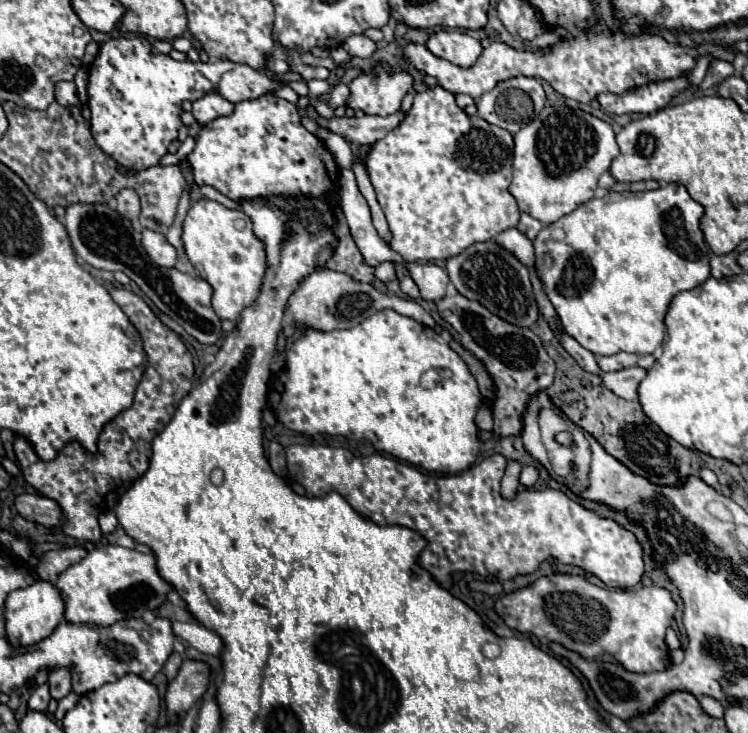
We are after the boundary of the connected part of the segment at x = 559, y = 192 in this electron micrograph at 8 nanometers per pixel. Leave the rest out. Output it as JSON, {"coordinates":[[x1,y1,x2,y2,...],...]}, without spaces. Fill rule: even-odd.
{"coordinates":[[545,106,535,120,531,120,527,126,523,126,515,136,515,150,513,150,513,180,509,184,509,192,517,200,517,206,521,212,531,214,537,218,543,226,549,226,551,222,557,222,563,214,569,214,583,202,591,200,597,188,599,176,609,170,613,158,619,154,613,128,581,110,571,110,567,106]]}

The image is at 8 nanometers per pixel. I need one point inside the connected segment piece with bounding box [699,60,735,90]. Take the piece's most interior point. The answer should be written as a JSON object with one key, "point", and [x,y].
{"point":[718,70]}

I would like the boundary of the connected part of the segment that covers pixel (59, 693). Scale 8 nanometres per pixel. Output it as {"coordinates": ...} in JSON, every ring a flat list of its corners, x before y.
{"coordinates":[[57,668,49,676,49,686,51,686,51,696,55,700,61,700,71,692,71,670,69,668]]}

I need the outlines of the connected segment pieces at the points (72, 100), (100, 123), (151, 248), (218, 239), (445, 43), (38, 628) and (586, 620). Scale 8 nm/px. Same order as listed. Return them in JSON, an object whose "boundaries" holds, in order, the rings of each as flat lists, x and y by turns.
{"boundaries":[[[57,82,55,84,55,100,65,108,77,106,79,98,77,98,77,90,75,90,75,82]],[[133,36,133,38,111,38,99,46,99,52,91,64,89,72,89,84,87,84,87,104,91,110,91,136,95,144,111,156,117,164,127,166,131,170,145,170,155,164,167,154,169,144,177,138,177,132,181,128,181,104,185,100,197,100,203,94,219,92,229,102,241,102,247,98,259,98,261,94,267,94,271,90,281,88,281,84,269,80,265,72,251,70,249,66,227,62,227,60,215,60,215,62,177,62,167,54,155,54,151,42,145,36]],[[143,228,141,230,141,246,143,250,149,254,149,258,159,264,159,266,175,266,177,264,177,252,175,248,165,240,165,236,161,232]],[[203,198,187,212,181,238,195,274,207,280,215,290,213,310,219,314,219,318,237,322,241,312,257,300,267,270,265,244,253,234,249,216]],[[437,30,435,34,431,34,427,38,425,46,437,58,443,58,443,60,463,66,463,68,473,66,477,62,479,54,483,52,481,42,471,38,469,34,445,32,445,30]],[[37,580,27,588,13,590,7,596,5,608,7,608,7,614,5,614,7,638,15,646,31,646,47,638,57,628,57,624,63,620,63,614,65,614,65,602,61,598,59,588,47,580]],[[577,574,537,578,533,584,505,594,495,602,495,612,509,628,533,634,541,644,557,642,585,660,609,652,625,670,637,674,667,668,669,650,665,630,673,622,675,608,665,588,635,586,631,590,613,590,595,586]]]}

